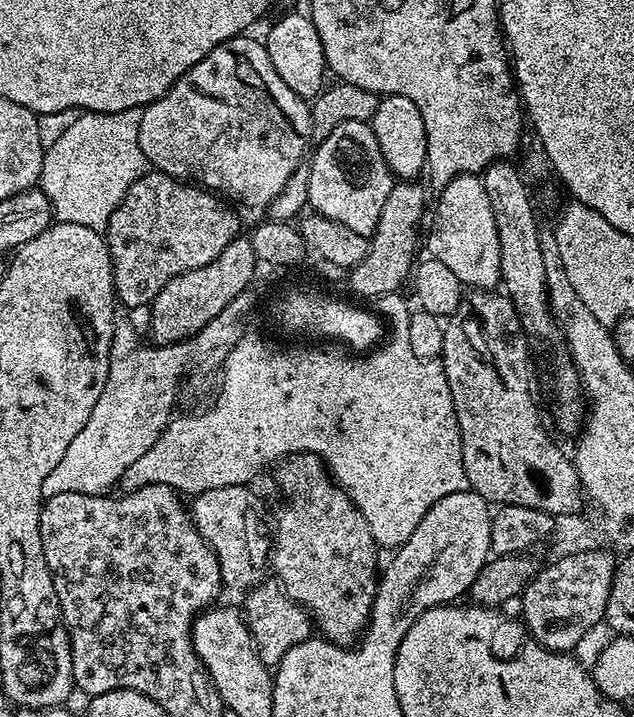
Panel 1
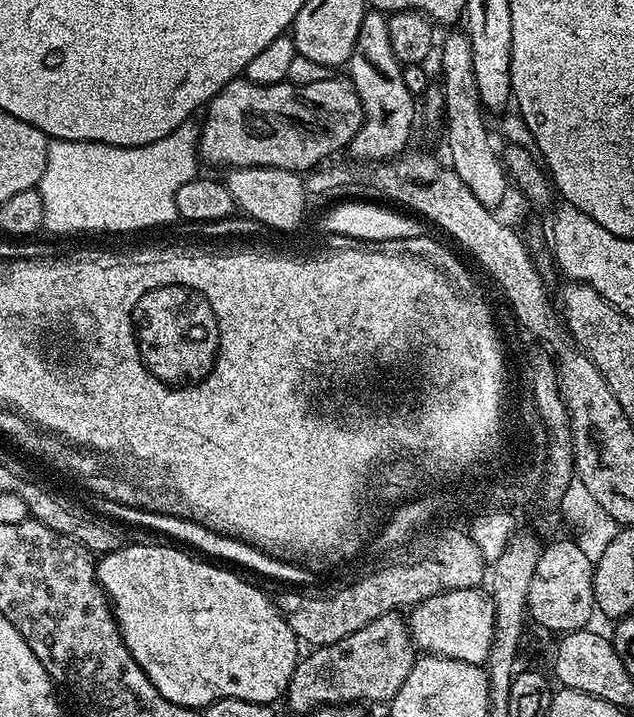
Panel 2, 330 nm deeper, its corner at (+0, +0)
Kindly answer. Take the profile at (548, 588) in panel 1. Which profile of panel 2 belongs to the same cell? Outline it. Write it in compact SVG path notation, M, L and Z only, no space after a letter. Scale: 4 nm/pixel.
M483 587L467 588L466 590L450 590L442 594L434 594L423 600L421 604L411 609L412 617L407 617L409 635L412 643L421 653L434 656L445 656L462 662L483 665L492 649L492 639L496 636L494 630L494 602L491 595Z

